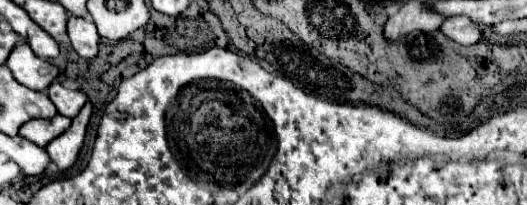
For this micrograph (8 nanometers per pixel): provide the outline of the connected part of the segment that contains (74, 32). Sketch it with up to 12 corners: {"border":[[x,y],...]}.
{"border":[[70,16],[68,36],[78,56],[94,58],[100,36],[90,18]]}

